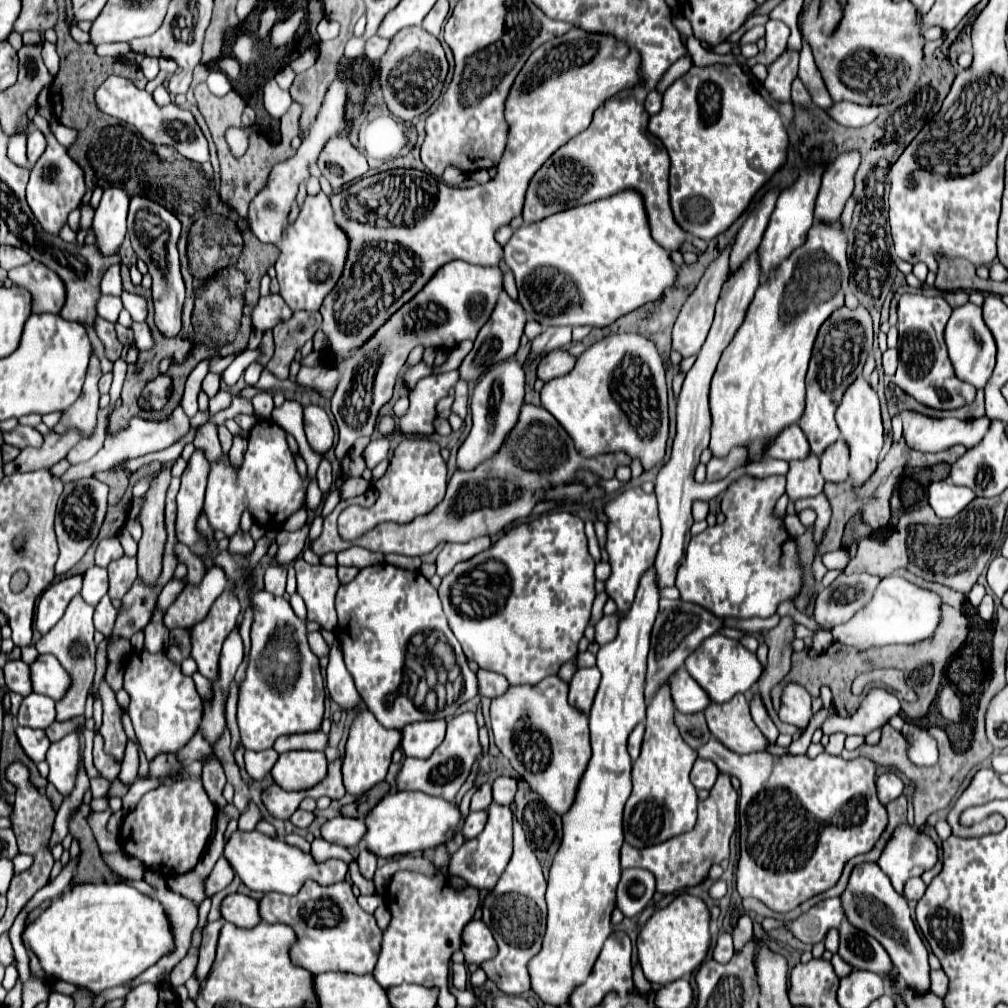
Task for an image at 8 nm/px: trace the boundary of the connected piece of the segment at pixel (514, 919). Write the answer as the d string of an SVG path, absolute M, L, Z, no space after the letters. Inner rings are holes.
M513 820L513 854L505 872L501 874L499 882L487 896L483 898L483 922L493 932L493 938L497 940L499 952L493 960L483 962L481 968L485 970L487 978L495 982L495 986L511 996L519 996L531 990L527 962L541 950L541 940L545 934L545 886L547 880L543 876L541 864L529 844L529 840L523 830L523 826Z

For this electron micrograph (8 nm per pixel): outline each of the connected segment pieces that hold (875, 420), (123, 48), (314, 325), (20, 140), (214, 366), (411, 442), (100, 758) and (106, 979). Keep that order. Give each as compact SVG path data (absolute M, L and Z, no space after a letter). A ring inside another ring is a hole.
M859 376L849 390L845 390L843 400L837 408L837 424L843 434L843 440L851 448L851 462L849 462L849 478L853 480L853 486L861 486L875 470L877 456L883 448L883 424L881 424L881 406L879 396L871 388L871 384Z
M101 44L101 46L95 48L95 52L97 52L97 56L113 56L113 58L117 58L121 54L131 52L131 48L129 48L129 44Z
M295 312L291 320L277 324L273 328L275 354L271 356L267 370L277 374L281 380L285 380L289 376L289 364L293 362L297 350L303 348L303 344L311 340L319 328L321 328L319 312Z
M17 132L9 138L9 158L19 164L19 166L27 166L25 160L25 142L27 142L27 134L25 132Z
M227 356L227 358L211 358L211 362L209 362L209 372L221 374L233 360L235 360L235 356Z
M405 438L393 450L387 472L377 480L375 488L379 490L379 498L371 508L349 506L339 516L339 534L345 540L359 538L373 526L381 522L397 522L407 524L423 512L431 512L445 496L447 490L447 466L439 454L439 444L429 438Z
M99 734L95 736L95 742L93 742L93 764L95 764L97 772L101 774L101 778L105 778L109 782L113 782L117 778L119 768L121 768L113 756L103 752L103 738Z
M79 884L65 890L59 898L51 902L33 922L29 922L21 934L23 946L31 950L39 962L41 970L53 978L69 984L85 986L91 992L101 992L105 988L121 986L149 966L153 966L163 954L173 950L173 936L165 912L157 898L147 898L139 890L127 884Z

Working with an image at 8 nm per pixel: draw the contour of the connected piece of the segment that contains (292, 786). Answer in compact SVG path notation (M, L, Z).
M285 752L279 754L271 776L283 790L303 790L321 782L327 774L327 758L323 752Z

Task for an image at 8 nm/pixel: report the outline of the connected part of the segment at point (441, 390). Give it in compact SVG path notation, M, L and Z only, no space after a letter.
M457 370L439 376L429 376L417 382L409 392L409 410L399 418L401 432L405 434L433 434L435 404L447 396L447 390L459 380Z

